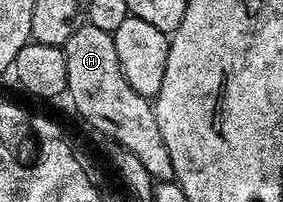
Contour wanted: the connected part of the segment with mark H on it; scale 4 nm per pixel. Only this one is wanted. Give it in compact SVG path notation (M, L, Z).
M83 23L64 45L67 59L67 97L73 100L77 113L93 129L114 141L114 146L131 151L153 177L154 182L174 180L171 151L163 143L159 123L150 98L139 95L127 83L112 33Z

